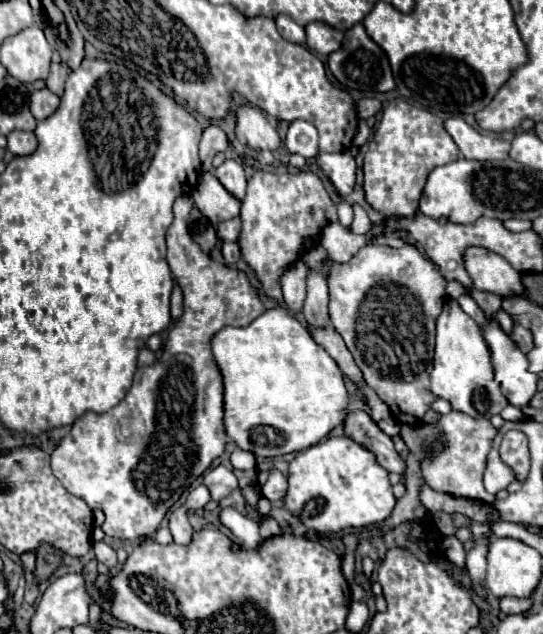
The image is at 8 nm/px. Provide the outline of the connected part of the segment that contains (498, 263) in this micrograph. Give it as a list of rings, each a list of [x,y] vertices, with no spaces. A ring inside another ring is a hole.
[[[470,246],[464,250],[464,266],[478,290],[500,296],[522,294],[520,274],[504,258],[500,258],[500,254],[492,254],[492,250]]]

